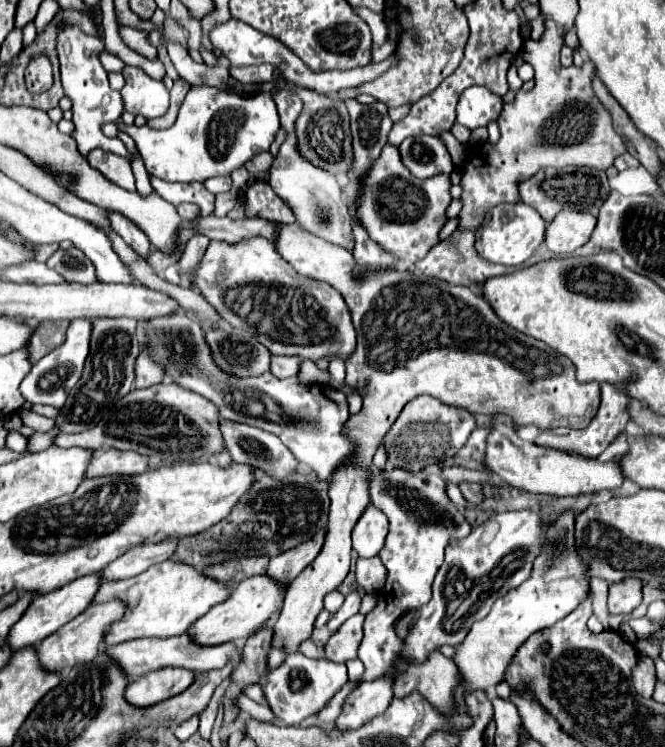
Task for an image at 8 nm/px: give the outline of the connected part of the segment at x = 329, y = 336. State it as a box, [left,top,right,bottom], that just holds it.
[194,237,356,361]

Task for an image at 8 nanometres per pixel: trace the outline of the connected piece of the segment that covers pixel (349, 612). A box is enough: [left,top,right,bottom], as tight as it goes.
[328,591,362,633]

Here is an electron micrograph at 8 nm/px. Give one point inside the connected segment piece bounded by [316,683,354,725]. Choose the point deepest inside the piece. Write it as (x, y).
(326, 716)

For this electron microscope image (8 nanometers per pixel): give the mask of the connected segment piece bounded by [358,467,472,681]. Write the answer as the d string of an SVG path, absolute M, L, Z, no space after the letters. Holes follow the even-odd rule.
M372 467L372 477L368 481L370 503L380 509L390 521L390 533L386 547L380 551L380 559L388 571L386 583L378 593L376 607L366 615L364 621L364 639L358 649L366 673L364 681L374 681L384 677L394 665L404 641L396 635L394 623L406 611L420 609L432 597L432 581L440 565L444 563L444 551L450 545L450 539L468 537L470 523L456 509L456 505L446 495L446 481L440 477L436 467L424 467L418 473L408 473L404 469L378 471ZM456 527L456 537L446 537L446 529Z

